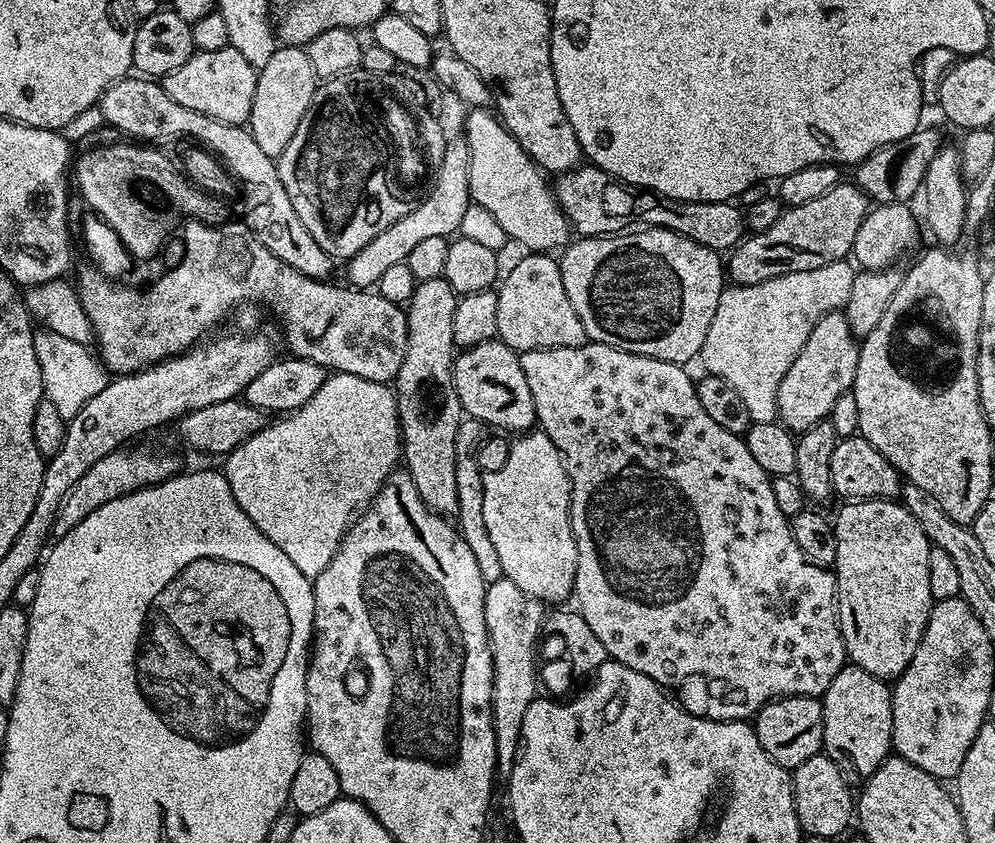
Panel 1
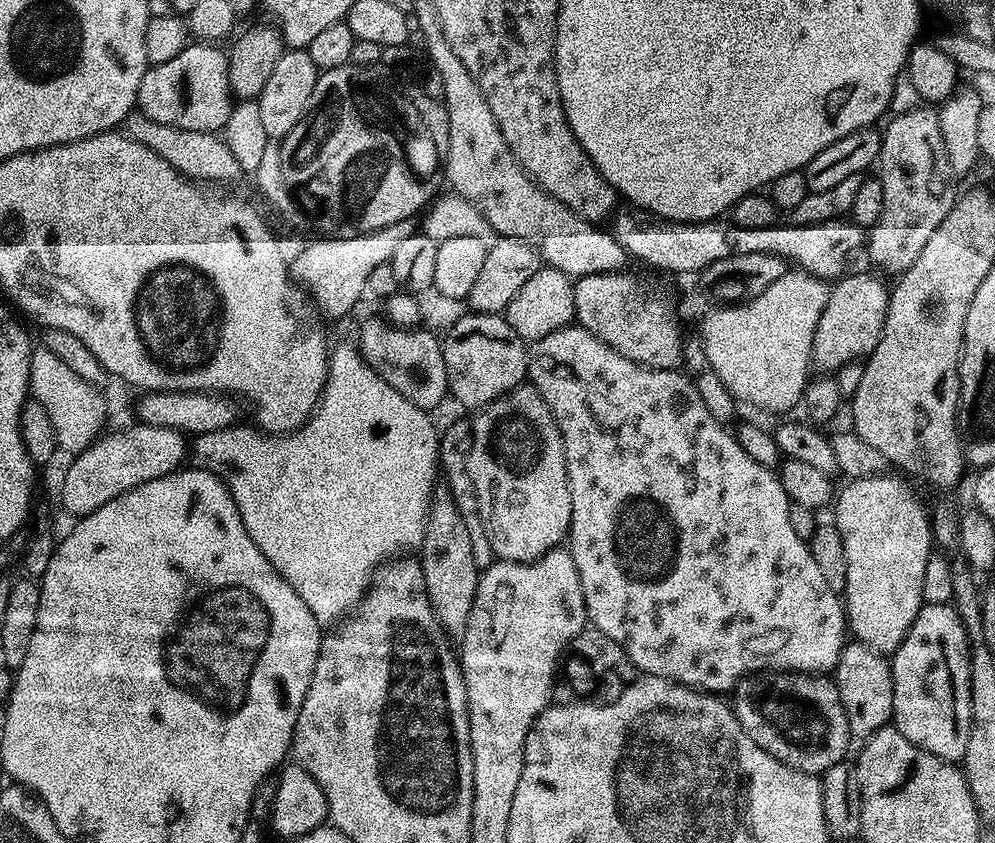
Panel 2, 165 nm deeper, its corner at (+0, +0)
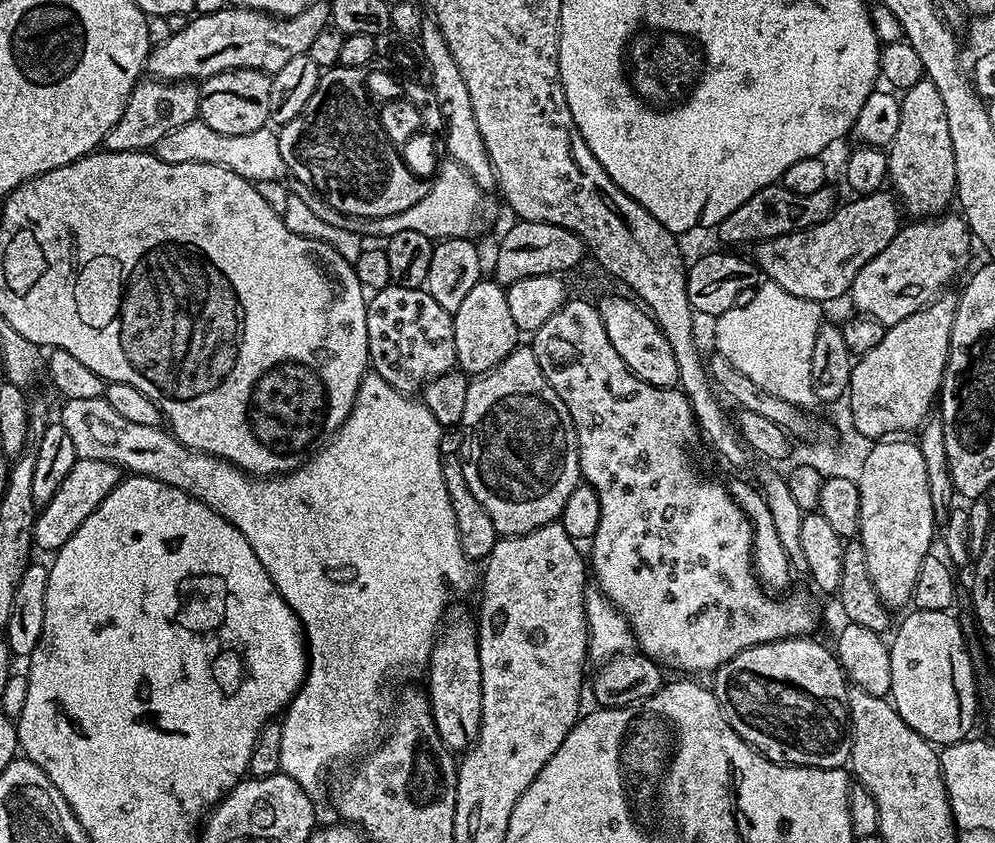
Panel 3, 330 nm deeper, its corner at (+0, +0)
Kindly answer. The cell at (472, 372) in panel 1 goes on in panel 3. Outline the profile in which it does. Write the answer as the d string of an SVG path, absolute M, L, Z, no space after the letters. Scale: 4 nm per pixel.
M482 278L466 294L462 306L452 313L454 346L459 371L475 378L502 362L518 347L518 333L510 306L506 306L506 288L495 279Z

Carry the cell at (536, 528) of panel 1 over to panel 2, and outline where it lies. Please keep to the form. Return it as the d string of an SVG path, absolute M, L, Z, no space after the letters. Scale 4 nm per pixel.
M531 382L519 384L514 390L479 409L475 416L476 420L471 421L472 445L468 469L470 482L474 482L486 538L490 538L493 557L528 564L547 554L551 548L561 547L572 526L570 486L562 434L554 422L550 406L546 406L542 394L538 394Z

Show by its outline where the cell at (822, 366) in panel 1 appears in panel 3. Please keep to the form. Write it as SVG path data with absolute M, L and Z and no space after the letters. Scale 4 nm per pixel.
M948 215L905 223L894 234L890 246L874 254L874 258L858 270L850 293L850 301L857 313L873 316L884 324L885 329L893 328L902 322L902 318L910 318L910 314L931 304L947 289L944 287L963 270L972 244L974 248L974 237L963 215Z

